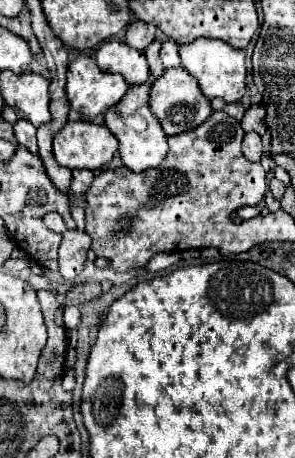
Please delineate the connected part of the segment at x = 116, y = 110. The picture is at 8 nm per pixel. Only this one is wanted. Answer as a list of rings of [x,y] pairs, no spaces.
[[[149,78],[145,84],[131,86],[121,98],[121,102],[117,102],[105,112],[105,124],[119,140],[119,156],[123,164],[135,172],[155,168],[167,156],[167,134],[163,132],[159,118],[149,108],[149,94],[151,94],[153,80],[155,78]]]

